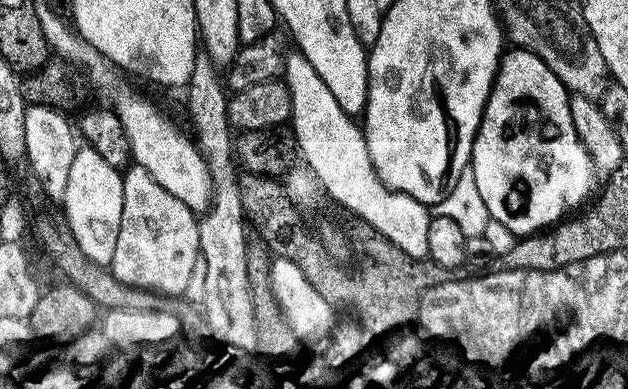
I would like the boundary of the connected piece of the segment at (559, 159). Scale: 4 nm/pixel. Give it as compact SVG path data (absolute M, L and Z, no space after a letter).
M514 46L499 60L494 85L482 110L482 121L472 140L474 149L470 152L468 169L474 176L486 213L489 219L506 226L516 238L549 229L567 214L581 209L582 199L591 195L588 172L592 162L572 126L566 85L535 52Z

